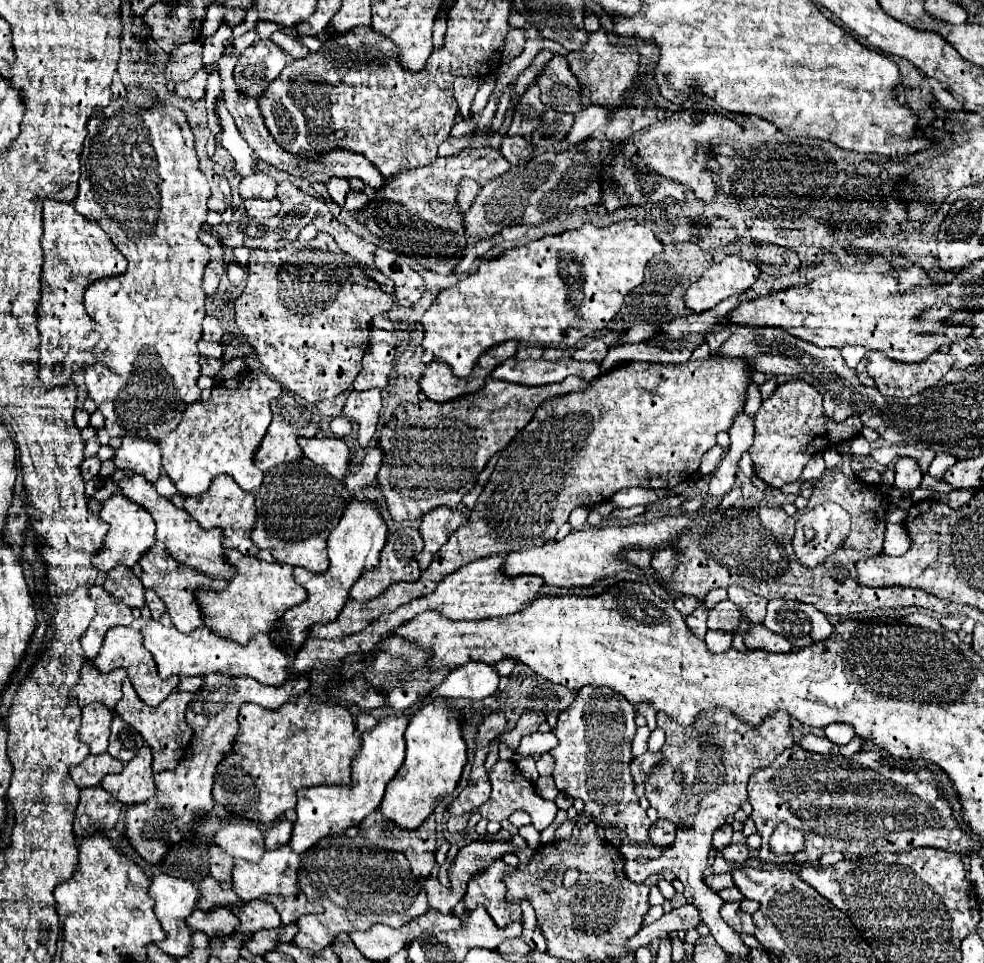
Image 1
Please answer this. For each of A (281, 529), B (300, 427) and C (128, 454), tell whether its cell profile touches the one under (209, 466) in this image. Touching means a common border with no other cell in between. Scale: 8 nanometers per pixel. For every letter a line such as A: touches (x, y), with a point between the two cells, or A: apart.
A: touches (260, 485)
B: touches (260, 445)
C: touches (160, 455)

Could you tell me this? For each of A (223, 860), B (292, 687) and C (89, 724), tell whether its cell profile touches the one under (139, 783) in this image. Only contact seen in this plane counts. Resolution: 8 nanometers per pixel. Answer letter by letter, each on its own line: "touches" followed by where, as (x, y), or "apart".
A: apart
B: touches (148, 797)
C: apart

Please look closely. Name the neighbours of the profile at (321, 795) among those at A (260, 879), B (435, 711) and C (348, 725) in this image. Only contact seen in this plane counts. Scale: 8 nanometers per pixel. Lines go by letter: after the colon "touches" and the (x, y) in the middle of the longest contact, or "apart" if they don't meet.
A: touches (293, 850)
B: touches (400, 765)
C: touches (332, 783)

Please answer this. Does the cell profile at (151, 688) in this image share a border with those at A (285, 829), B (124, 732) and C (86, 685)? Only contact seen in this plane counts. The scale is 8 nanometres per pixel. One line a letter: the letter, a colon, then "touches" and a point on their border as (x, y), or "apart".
A: apart
B: apart
C: touches (108, 671)

